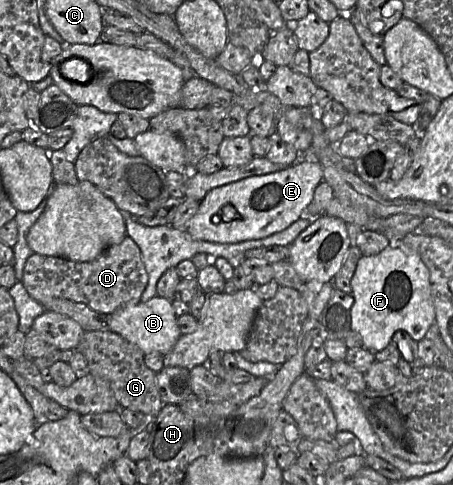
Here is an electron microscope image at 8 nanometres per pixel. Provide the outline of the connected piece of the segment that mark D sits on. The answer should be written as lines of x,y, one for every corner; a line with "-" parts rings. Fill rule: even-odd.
127,236
122,243
109,247
90,262
75,262
34,252
25,263
21,282
40,304
56,298
67,299
108,315
140,302
148,284
148,274
139,247

